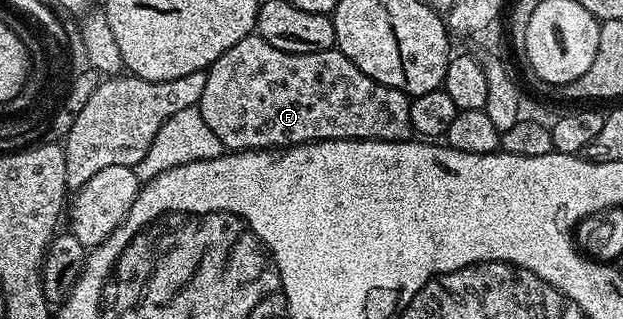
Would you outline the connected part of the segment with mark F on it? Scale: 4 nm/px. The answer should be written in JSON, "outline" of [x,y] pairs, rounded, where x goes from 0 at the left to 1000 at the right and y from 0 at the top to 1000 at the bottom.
{"outline":[[[404,103],[384,125],[384,138],[364,150],[364,163],[358,163],[358,176],[352,176],[352,188],[335,210],[319,342],[339,414],[352,426],[356,461],[363,473],[379,476],[437,470],[478,458],[488,445],[559,433],[647,445],[663,420],[658,317],[658,298],[621,263],[608,263],[596,251],[596,238],[576,226],[576,213],[570,213],[570,201],[563,201],[563,188],[557,188],[557,176],[551,176],[539,150],[469,169],[441,150],[441,138],[429,138],[429,125]]]}

